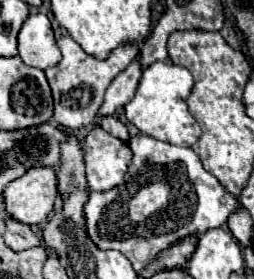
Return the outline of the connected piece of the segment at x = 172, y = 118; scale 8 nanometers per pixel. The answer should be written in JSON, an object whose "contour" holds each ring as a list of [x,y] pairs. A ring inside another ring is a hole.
{"contour":[[[154,62],[142,72],[136,96],[124,106],[128,122],[132,122],[140,132],[156,140],[164,140],[174,146],[192,146],[202,132],[200,124],[194,120],[186,104],[192,86],[192,74],[184,66],[170,62]]]}

